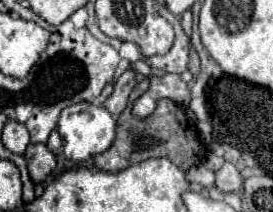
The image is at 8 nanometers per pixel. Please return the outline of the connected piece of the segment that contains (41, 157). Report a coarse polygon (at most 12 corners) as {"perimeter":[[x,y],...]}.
{"perimeter":[[41,143],[27,147],[35,185],[55,169],[55,155]]}

